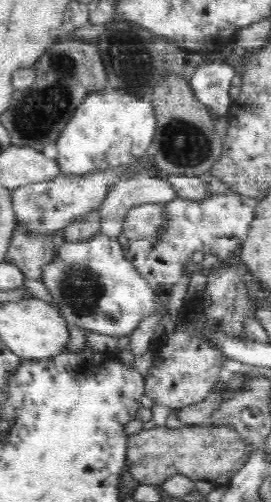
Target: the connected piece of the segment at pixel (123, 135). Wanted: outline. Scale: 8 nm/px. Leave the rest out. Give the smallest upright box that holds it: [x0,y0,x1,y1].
[54,89,156,175]

